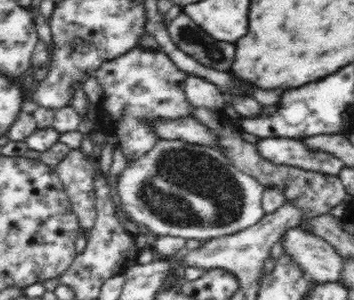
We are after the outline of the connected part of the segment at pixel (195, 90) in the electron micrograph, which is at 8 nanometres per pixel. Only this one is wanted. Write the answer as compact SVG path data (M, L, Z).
M188 74L183 83L186 98L191 107L224 112L228 94L222 94L210 80Z

